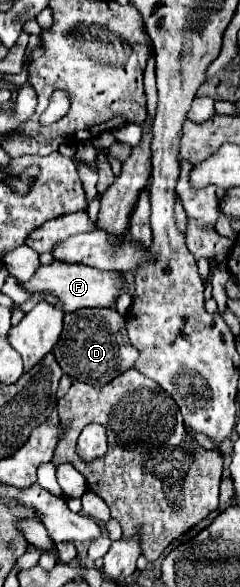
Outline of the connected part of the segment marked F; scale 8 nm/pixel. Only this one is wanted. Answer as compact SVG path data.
M52 262L48 266L40 266L34 278L22 284L28 292L54 292L58 300L64 304L64 312L74 312L80 308L114 308L118 296L126 288L126 278L122 272L104 272L86 264L68 264L68 262Z

